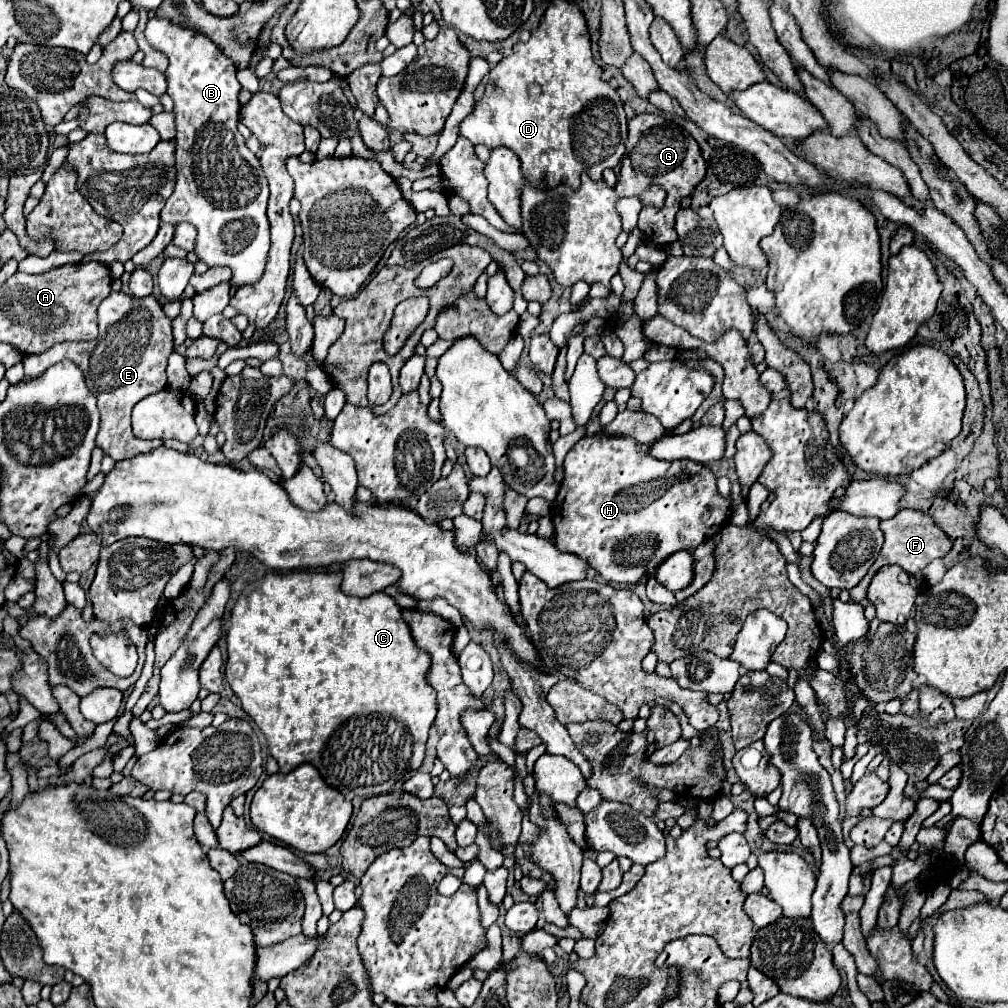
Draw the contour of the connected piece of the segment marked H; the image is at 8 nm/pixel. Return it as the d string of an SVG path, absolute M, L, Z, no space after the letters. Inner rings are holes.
M595 434L595 436L583 436L565 456L565 478L559 484L559 494L555 498L555 502L551 504L551 516L553 516L553 524L555 524L555 544L557 548L561 548L561 552L575 552L577 556L581 556L583 560L589 560L589 566L595 568L605 582L615 582L615 584L637 584L643 578L647 580L649 576L655 576L657 568L675 552L679 550L695 550L701 542L705 542L707 538L715 536L729 520L731 520L731 506L733 506L733 498L723 498L717 492L717 480L713 476L713 472L699 462L693 460L675 460L675 462L665 462L659 458L653 458L649 454L653 442L647 444L639 444L635 442L631 436L607 436L607 434Z

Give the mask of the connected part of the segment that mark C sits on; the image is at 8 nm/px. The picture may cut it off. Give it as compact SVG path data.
M291 572L291 574L267 574L251 584L247 584L237 598L233 610L231 610L231 626L227 632L227 662L225 662L225 678L235 692L235 696L241 700L241 708L253 718L253 722L261 728L261 732L267 738L269 750L273 758L279 762L279 772L287 774L299 764L313 764L323 780L339 790L347 800L353 800L355 796L377 796L383 792L393 790L393 786L403 780L411 770L417 770L423 762L425 754L425 742L429 728L437 716L437 702L435 692L427 682L427 674L431 668L431 656L423 652L409 630L409 624L401 616L401 608L395 604L391 596L385 592L375 592L367 598L347 596L341 590L341 572Z

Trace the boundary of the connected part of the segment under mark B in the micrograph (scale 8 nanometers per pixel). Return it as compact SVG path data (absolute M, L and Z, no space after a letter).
M153 16L145 36L153 48L169 56L167 94L175 102L177 124L177 184L161 212L161 222L191 222L199 230L195 244L199 260L207 266L231 268L237 288L251 284L261 278L269 252L269 220L265 214L269 186L259 158L245 146L245 138L237 130L241 84L233 62L207 34L177 26L167 18Z

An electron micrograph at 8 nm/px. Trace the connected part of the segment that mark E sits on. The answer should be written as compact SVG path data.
M111 292L99 306L99 336L97 336L97 340L61 342L61 344L45 350L41 354L25 356L23 366L25 366L25 376L35 378L35 376L41 376L49 366L61 362L63 358L73 360L83 370L85 380L87 380L87 388L97 398L97 406L101 412L101 424L99 424L99 434L95 438L95 446L101 448L105 454L113 456L113 460L125 460L125 458L133 458L137 454L149 452L149 450L163 445L163 441L160 439L141 440L141 438L133 436L133 432L131 432L131 410L141 398L165 388L165 384L167 384L165 368L167 368L167 358L171 356L171 352L173 352L171 320L163 314L161 304L155 300L155 296L133 298L133 296L125 296L123 292Z

